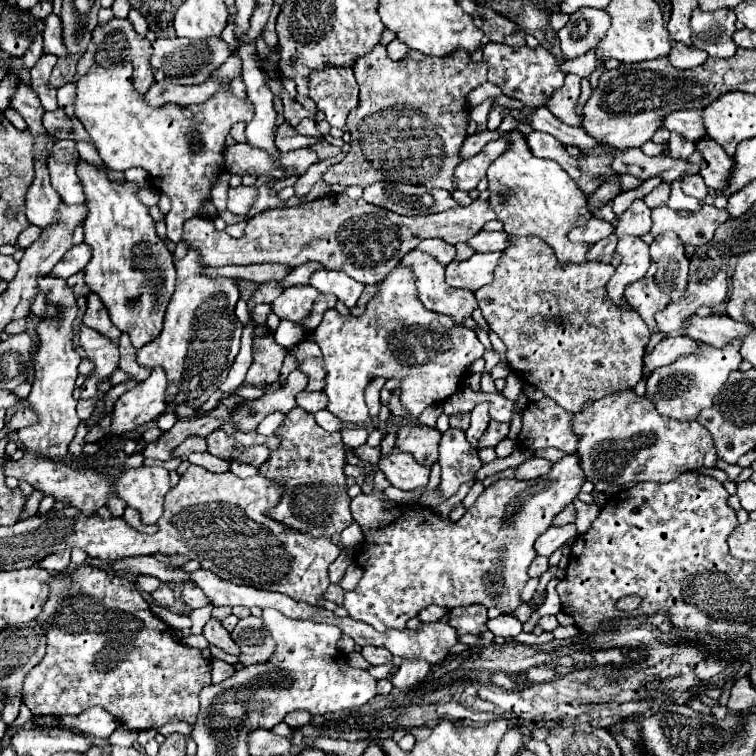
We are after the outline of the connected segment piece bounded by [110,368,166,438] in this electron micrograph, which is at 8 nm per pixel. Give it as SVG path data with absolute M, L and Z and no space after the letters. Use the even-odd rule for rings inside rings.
M154 368L152 374L130 392L122 394L112 410L110 436L122 438L136 432L140 426L156 420L164 410L166 374L162 368Z

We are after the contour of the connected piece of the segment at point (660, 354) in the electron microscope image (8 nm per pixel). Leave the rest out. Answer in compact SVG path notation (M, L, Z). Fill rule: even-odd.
M668 336L650 354L644 356L644 368L654 370L654 368L660 368L660 366L666 366L682 354L696 352L696 346L700 346L700 342L690 340L688 336L674 336L674 338Z

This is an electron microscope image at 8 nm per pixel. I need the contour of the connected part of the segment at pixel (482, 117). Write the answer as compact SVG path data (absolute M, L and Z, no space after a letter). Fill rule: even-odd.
M488 98L488 100L484 100L480 106L476 106L476 108L472 108L470 110L470 118L478 124L478 130L486 130L486 116L488 116L488 112L490 112L490 108L492 108L492 98Z

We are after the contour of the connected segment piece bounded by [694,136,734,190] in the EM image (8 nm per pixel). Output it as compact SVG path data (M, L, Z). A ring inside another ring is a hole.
M702 136L702 140L698 140L698 144L694 146L698 152L702 152L702 164L698 174L702 174L706 186L712 190L726 188L726 176L730 176L734 160L726 156L726 152L722 152L722 148L708 136Z

